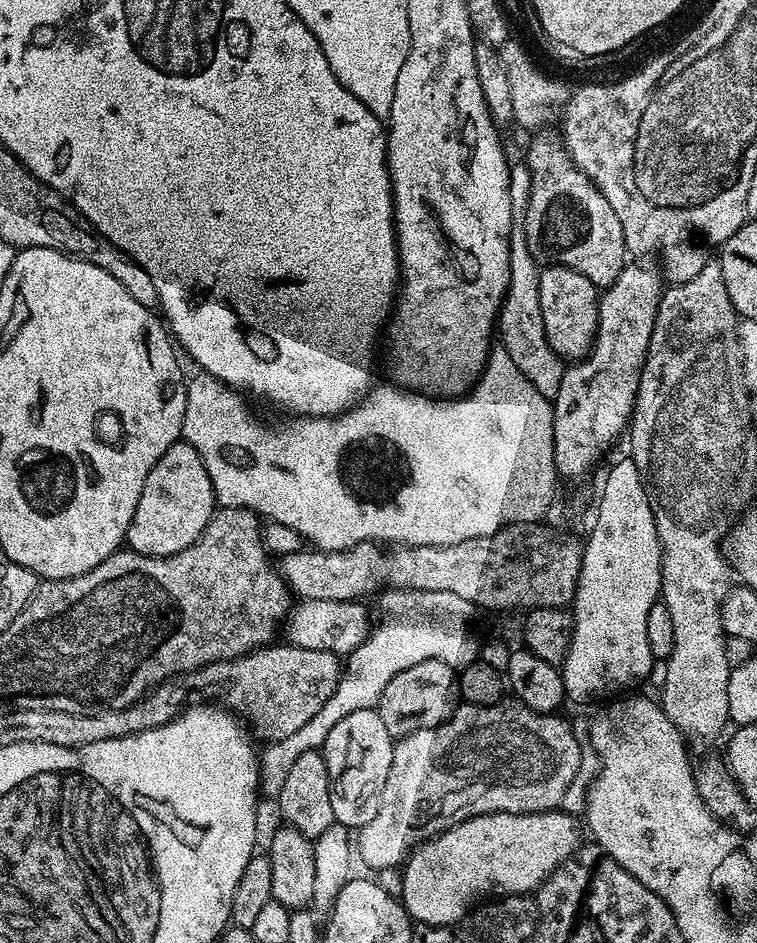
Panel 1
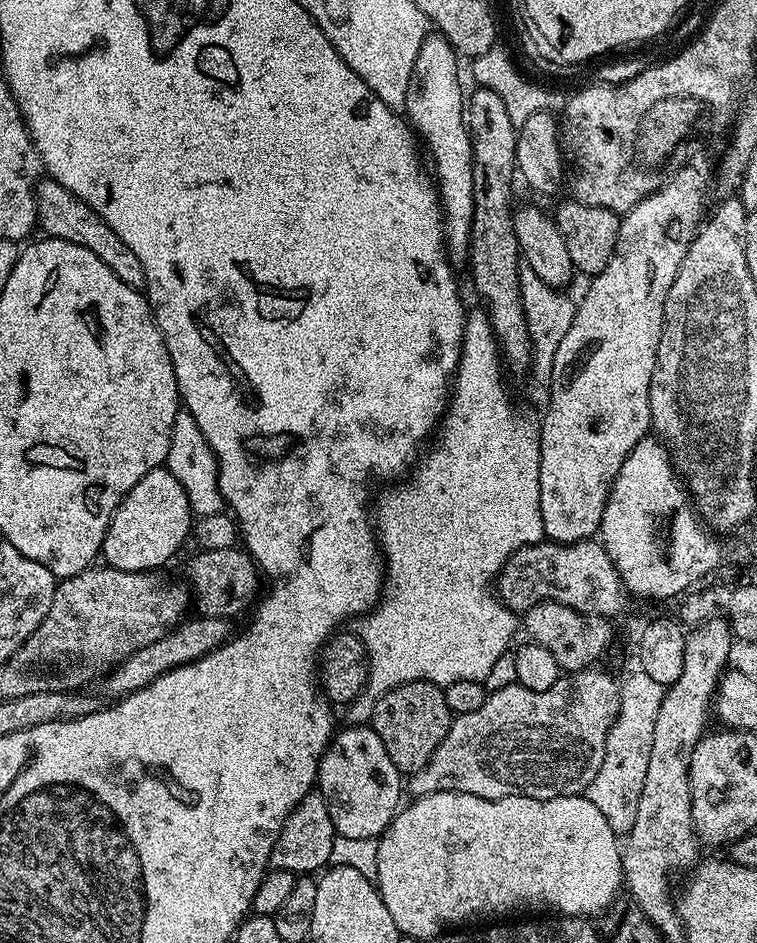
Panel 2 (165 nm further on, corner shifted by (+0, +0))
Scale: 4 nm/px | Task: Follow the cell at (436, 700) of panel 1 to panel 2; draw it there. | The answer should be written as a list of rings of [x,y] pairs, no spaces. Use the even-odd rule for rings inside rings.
[[[415,680],[399,684],[397,688],[378,698],[370,726],[378,734],[378,738],[382,738],[382,746],[386,746],[390,762],[394,762],[401,774],[422,770],[422,766],[430,762],[434,750],[438,750],[442,738],[446,738],[454,715],[447,706],[444,694],[445,689],[441,685]]]

